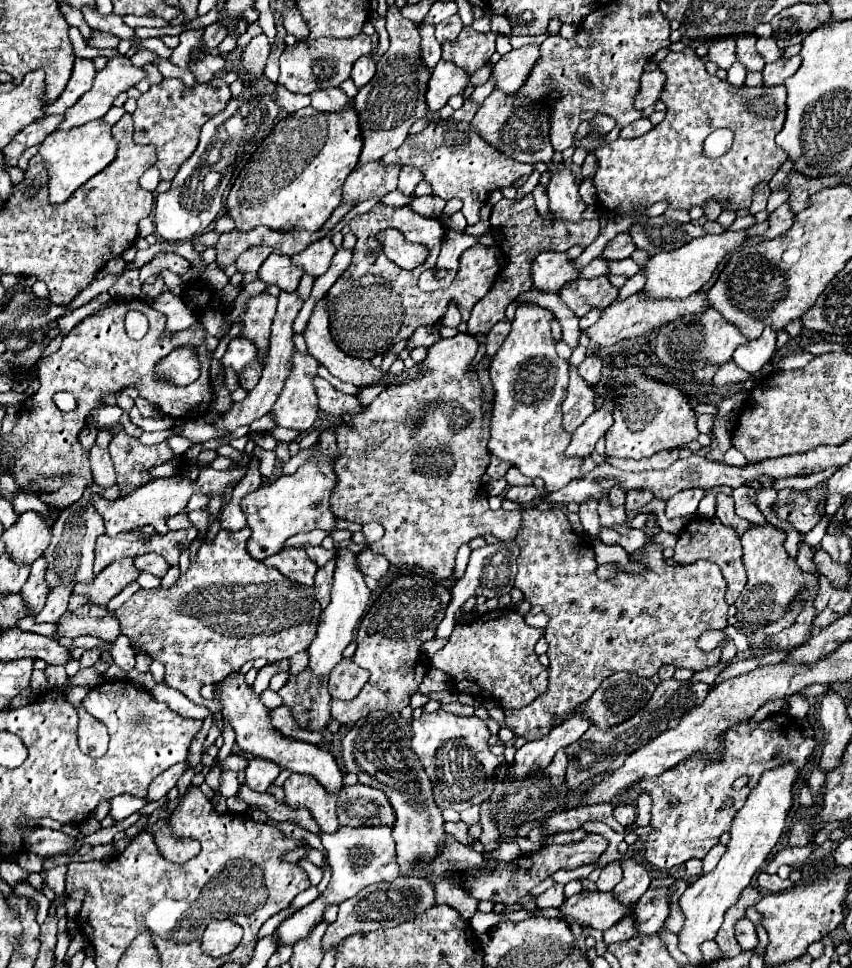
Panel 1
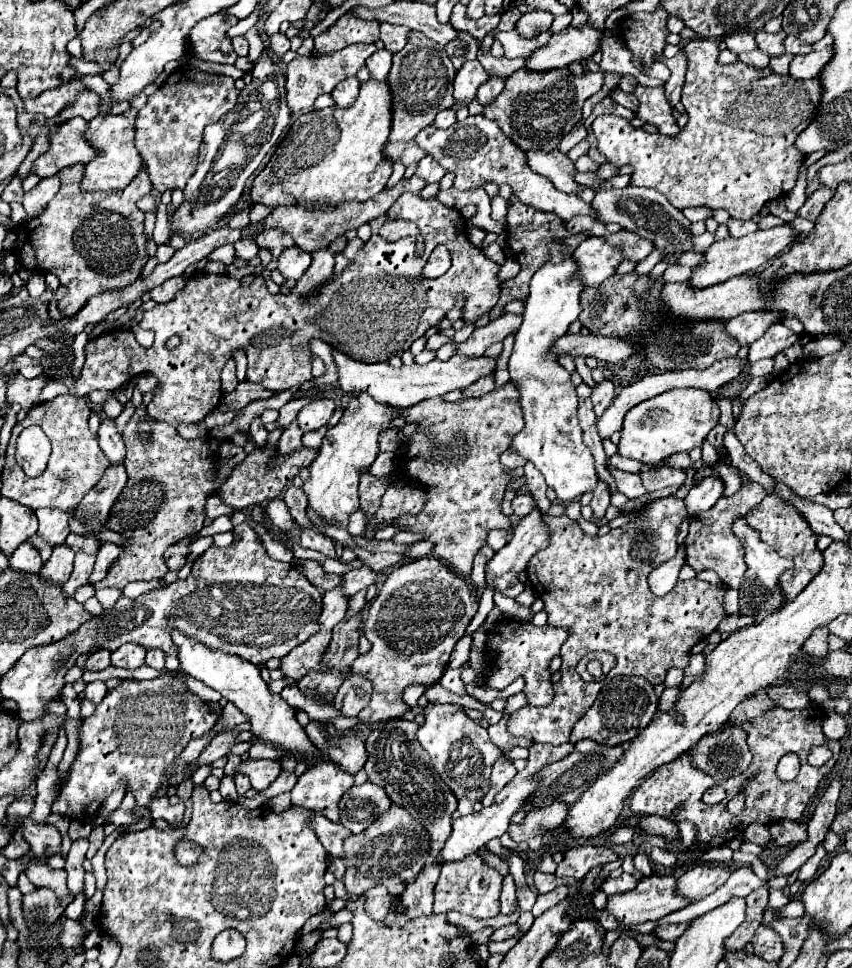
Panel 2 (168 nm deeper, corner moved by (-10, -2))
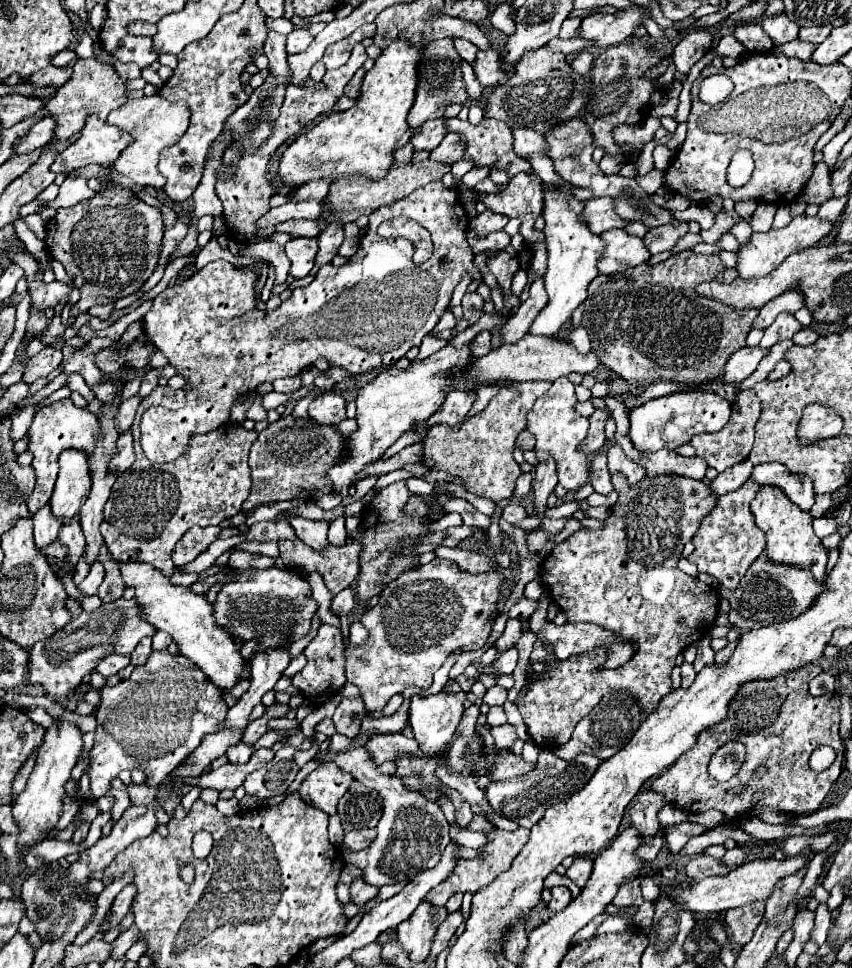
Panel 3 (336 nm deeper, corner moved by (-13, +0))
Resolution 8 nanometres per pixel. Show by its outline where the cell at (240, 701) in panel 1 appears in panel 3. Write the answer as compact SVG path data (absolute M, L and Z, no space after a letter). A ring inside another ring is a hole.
M122 563L122 577L126 587L136 589L136 599L144 609L144 617L156 629L162 629L172 635L178 651L188 657L202 673L220 689L232 689L242 681L242 671L246 663L240 655L240 647L232 637L220 629L212 617L212 607L204 597L198 597L188 587L176 587L168 577L162 577L158 569L146 563Z

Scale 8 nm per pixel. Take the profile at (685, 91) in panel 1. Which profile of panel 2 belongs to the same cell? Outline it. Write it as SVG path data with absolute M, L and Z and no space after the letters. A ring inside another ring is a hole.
M691 39L687 45L685 45L685 53L687 53L687 59L689 59L689 69L687 69L687 79L685 79L685 85L683 85L683 95L681 95L681 103L685 105L685 111L689 115L689 123L685 125L685 129L675 137L675 139L669 139L665 135L649 135L647 131L643 131L641 127L633 127L627 119L623 117L617 117L617 115L601 115L593 121L593 133L599 141L599 151L615 165L615 167L623 167L623 165L631 165L635 171L631 175L631 185L635 187L649 187L649 189L657 189L659 193L663 193L667 197L667 201L671 205L675 205L677 209L685 209L685 207L709 207L713 211L717 209L727 209L731 213L731 217L735 219L751 219L753 215L757 215L761 211L761 207L773 199L779 199L783 195L787 195L793 187L795 187L795 181L797 181L797 173L799 173L799 167L803 165L803 159L805 155L795 147L795 139L797 135L807 127L807 123L811 123L813 115L815 115L815 107L819 103L819 95L821 95L821 83L819 79L807 79L807 81L795 81L791 79L791 75L779 75L775 73L773 69L765 67L765 69L755 69L751 65L745 65L745 63L733 63L733 65L721 65L717 61L719 57L719 45L717 41L713 39Z

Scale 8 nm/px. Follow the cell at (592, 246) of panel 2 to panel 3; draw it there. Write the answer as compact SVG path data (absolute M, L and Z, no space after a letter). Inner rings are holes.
M610 229L600 235L604 241L604 251L598 261L598 271L602 275L622 273L640 263L646 263L650 253L640 237L628 235L624 229Z

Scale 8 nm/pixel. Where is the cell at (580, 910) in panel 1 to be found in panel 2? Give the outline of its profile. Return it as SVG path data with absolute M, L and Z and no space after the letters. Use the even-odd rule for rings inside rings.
M649 875L639 881L633 891L609 897L607 911L625 925L639 925L657 921L687 905L689 903L683 903L681 895L675 895L673 875Z

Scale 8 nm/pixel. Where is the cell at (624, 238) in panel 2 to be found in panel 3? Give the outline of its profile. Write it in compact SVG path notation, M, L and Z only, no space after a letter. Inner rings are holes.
M682 223L676 227L674 225L656 227L644 235L644 245L652 255L662 253L662 251L670 251L684 233L688 233L688 223Z

